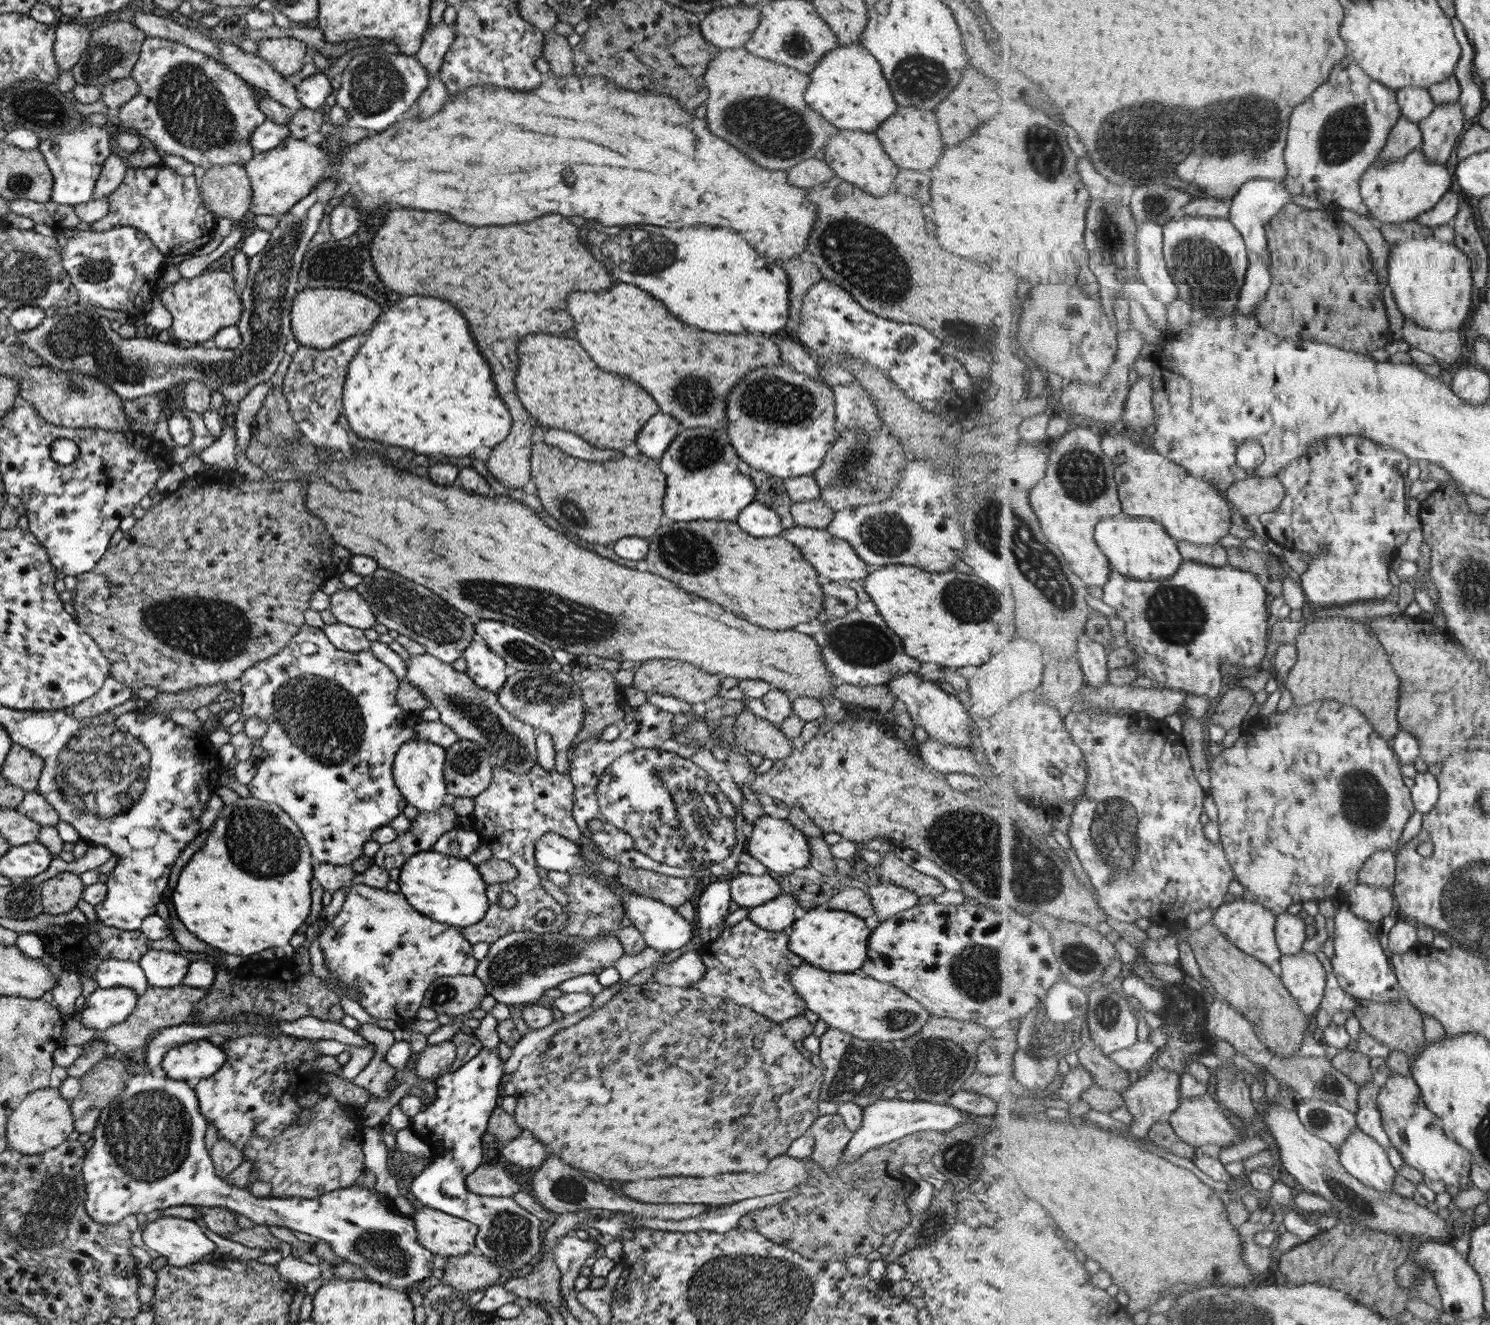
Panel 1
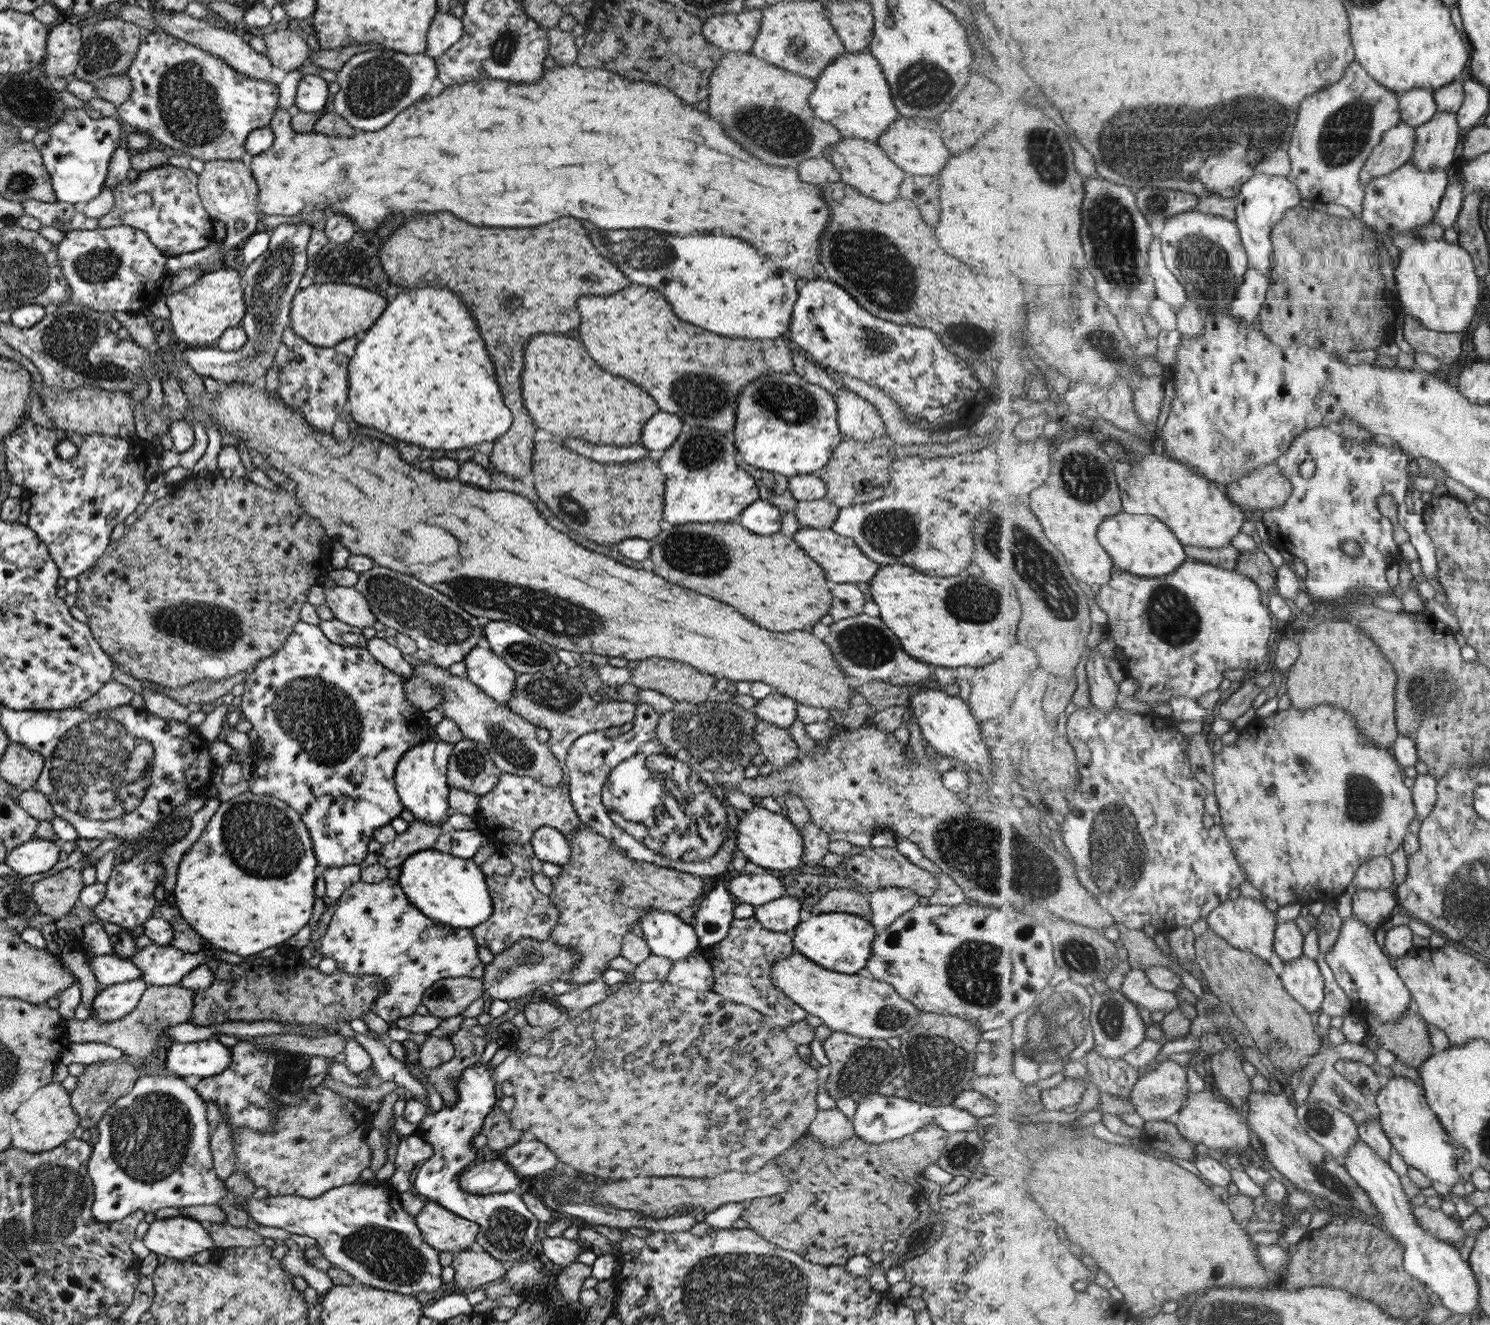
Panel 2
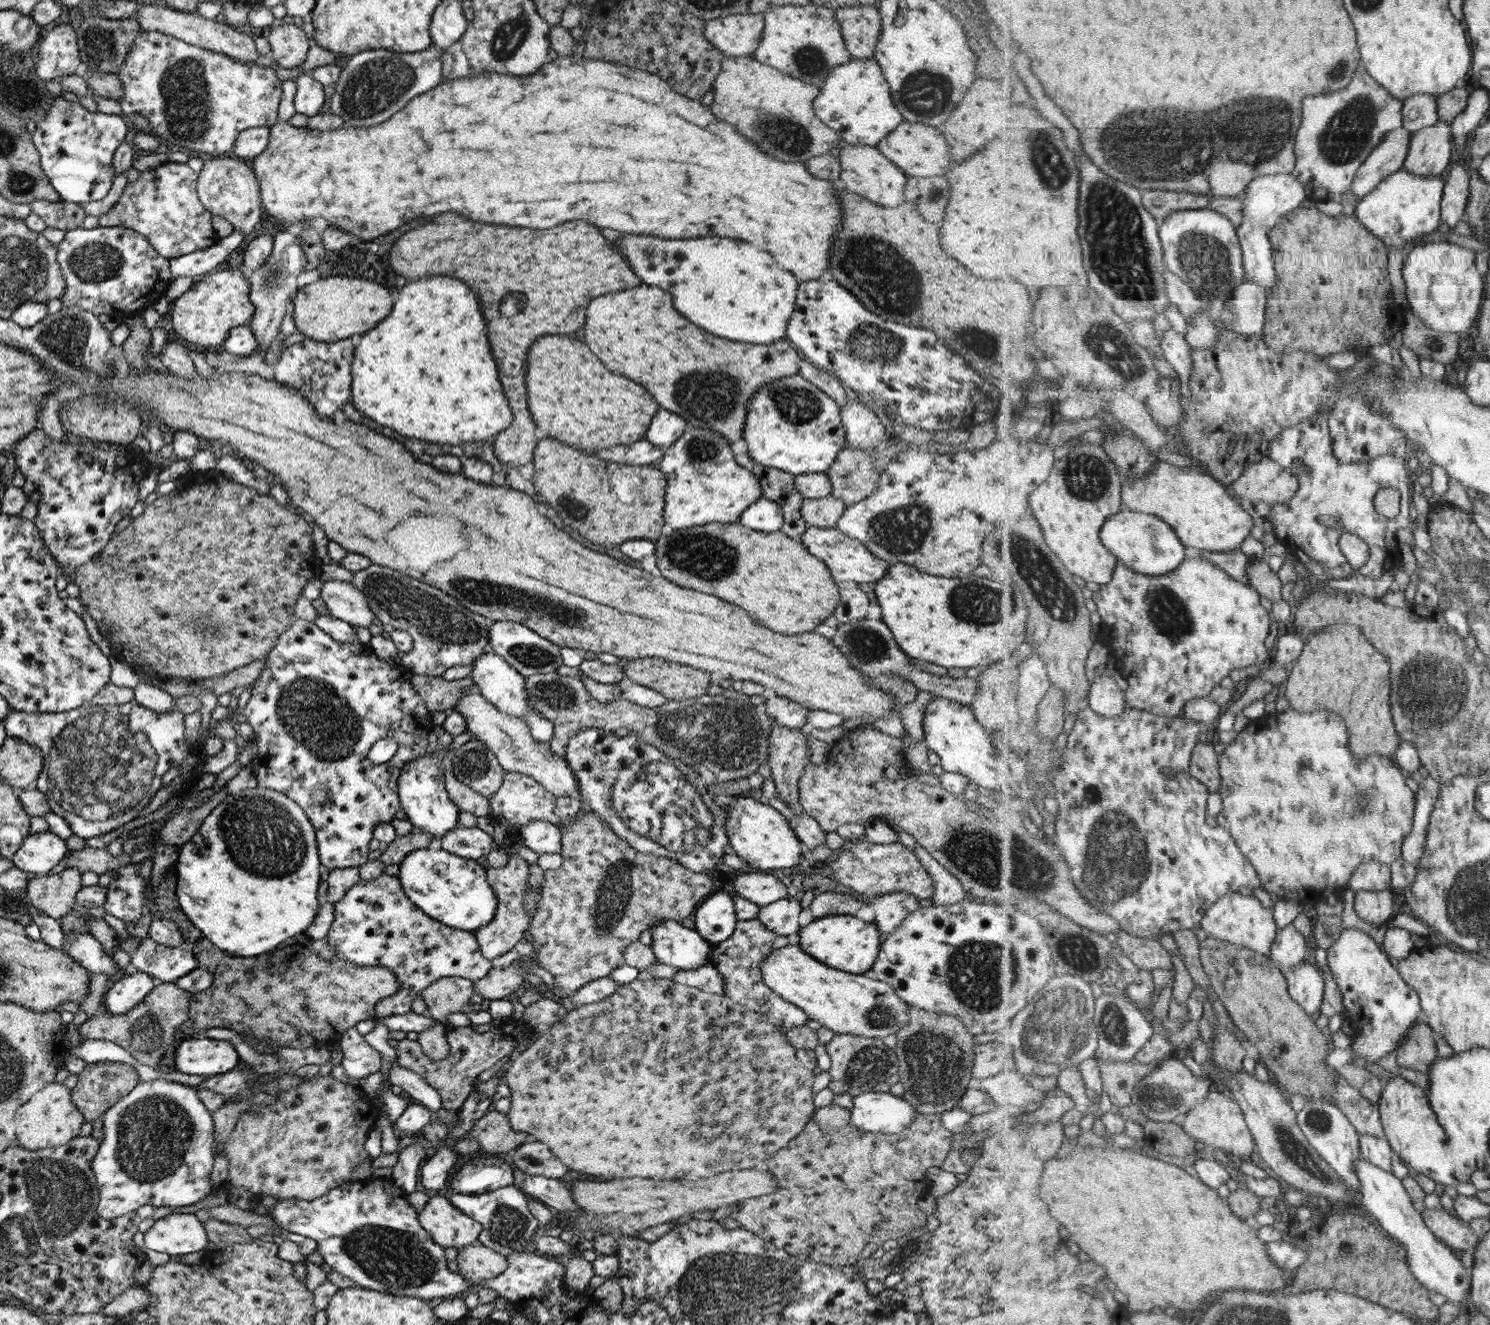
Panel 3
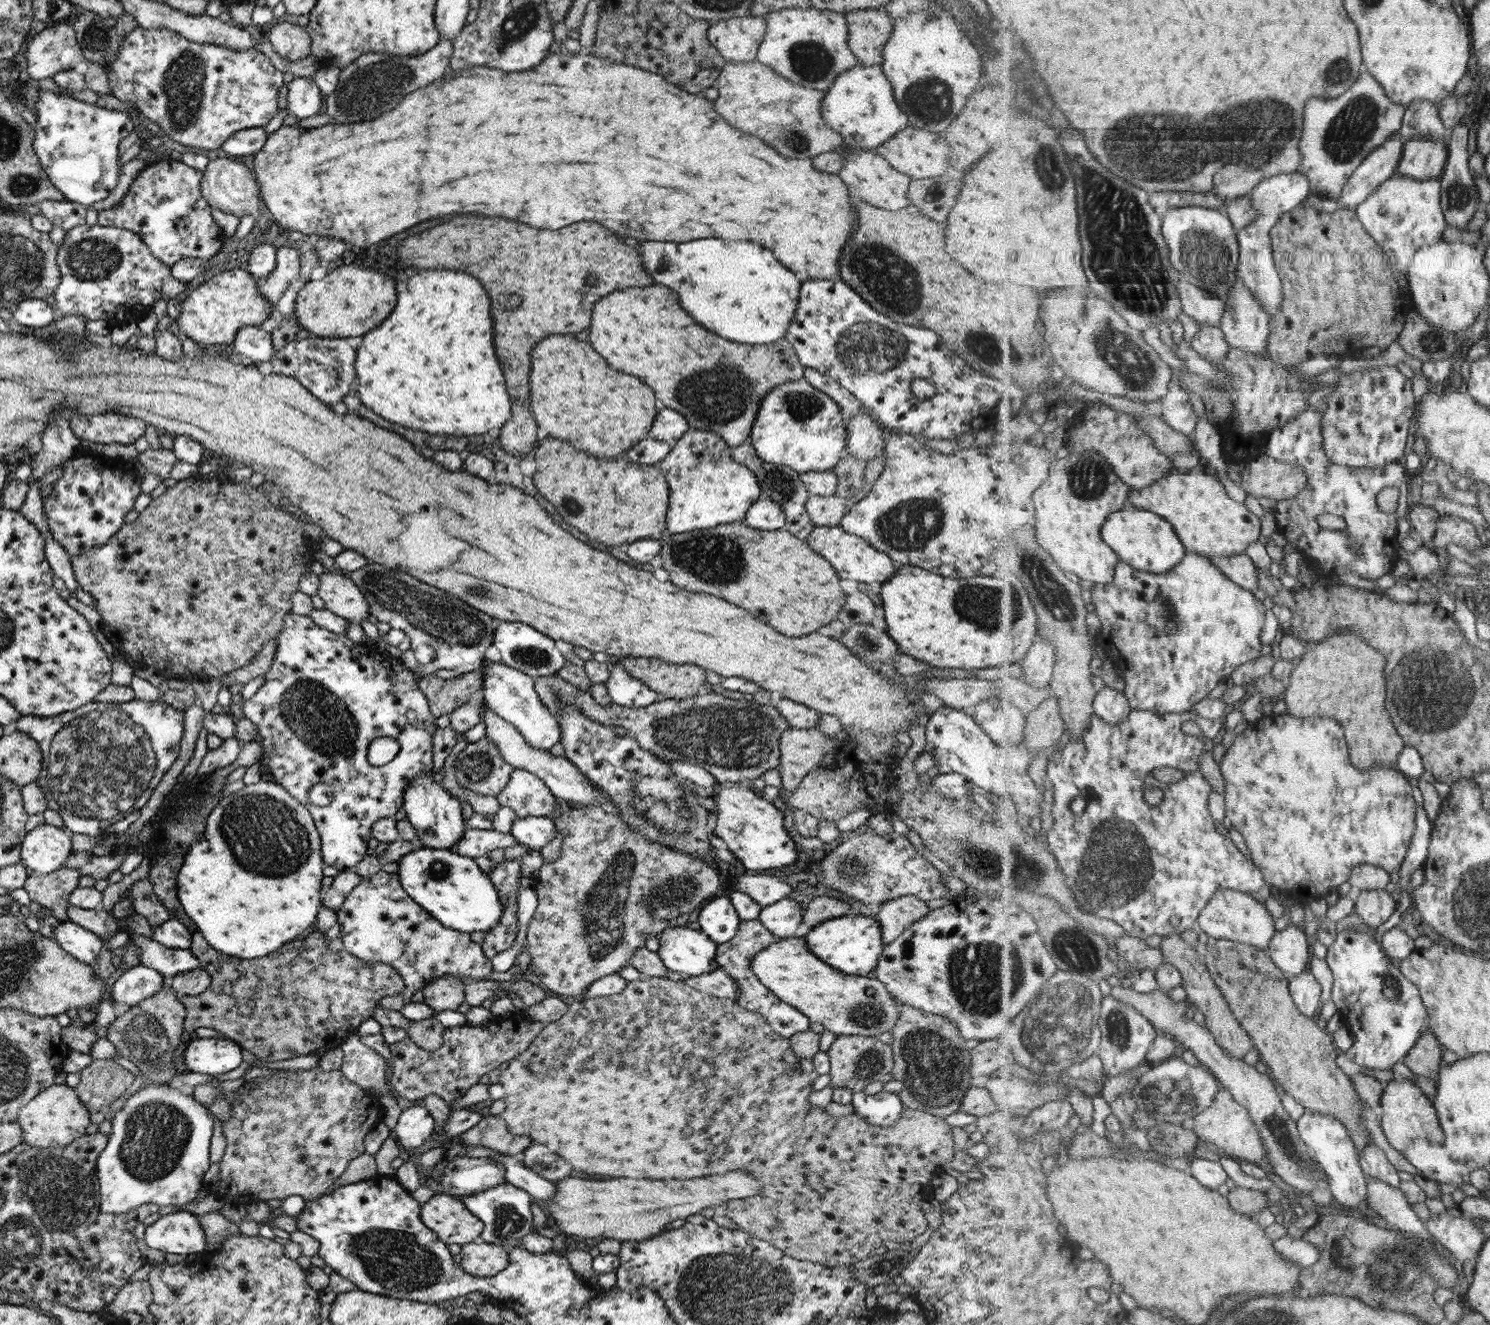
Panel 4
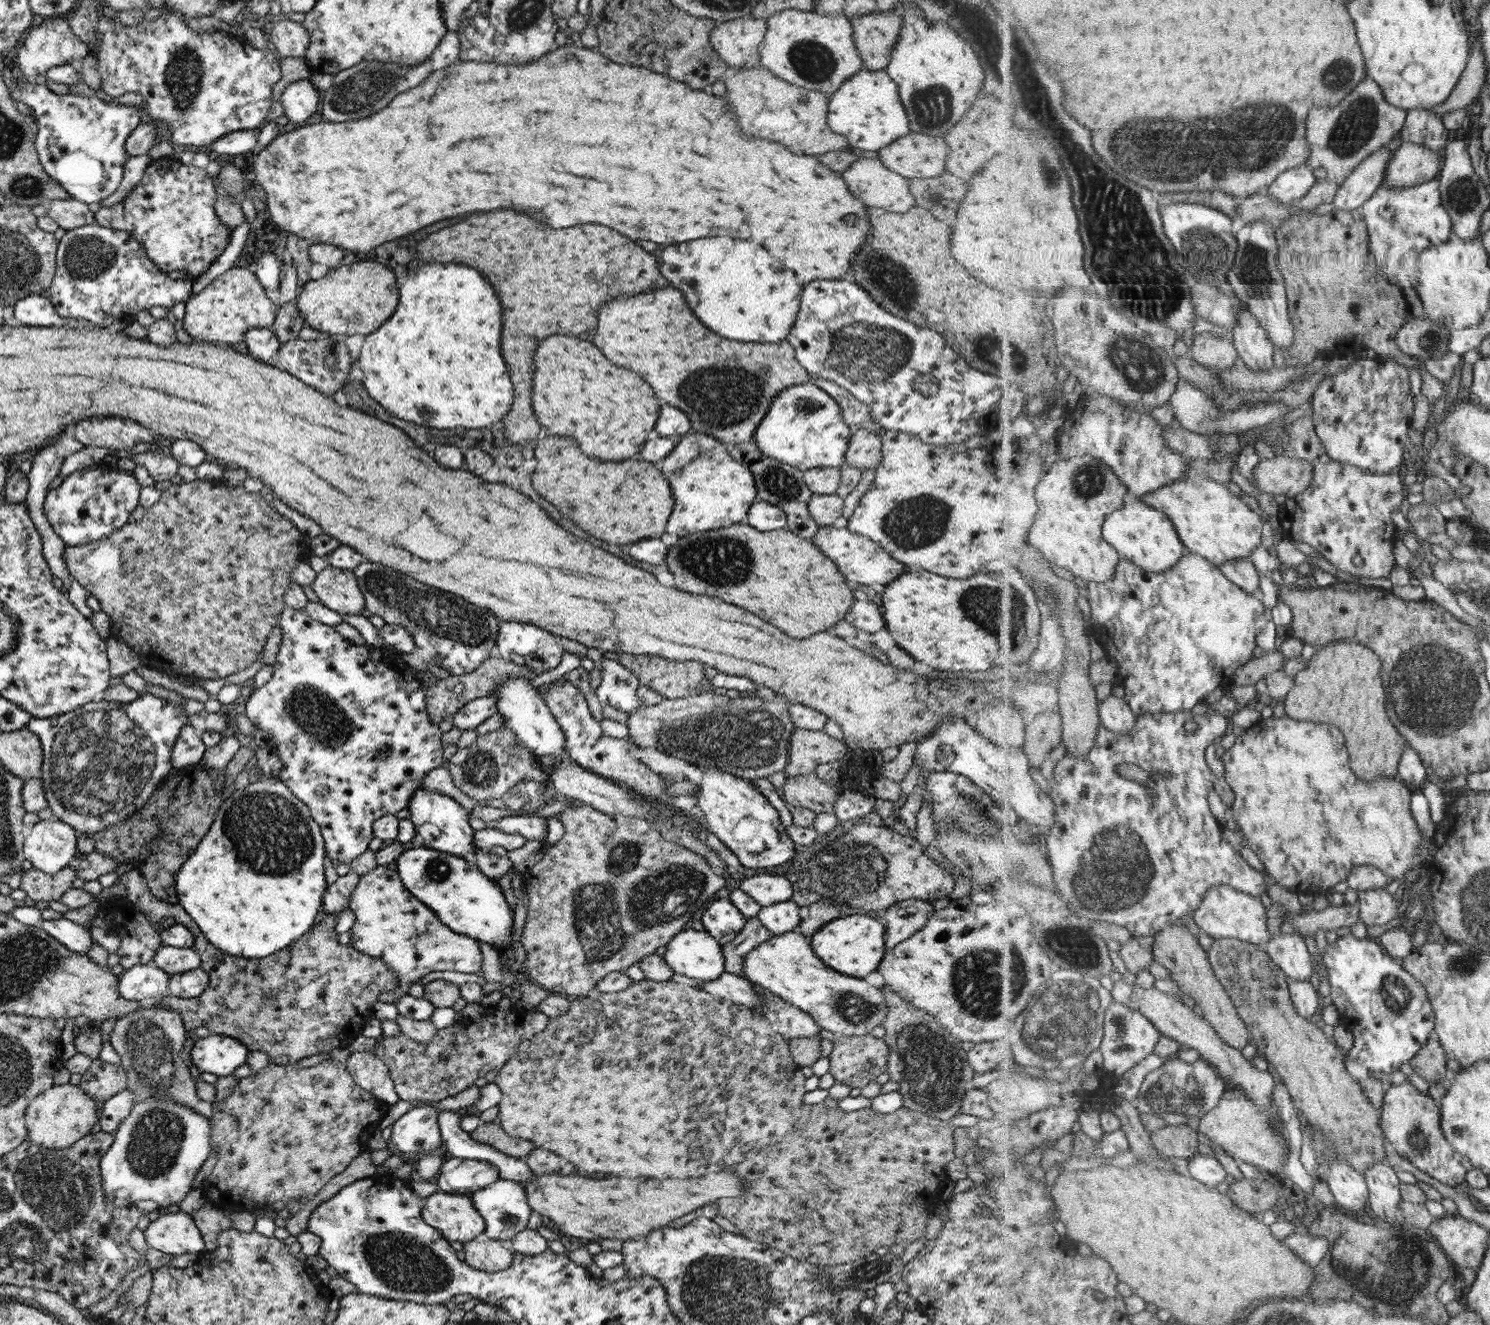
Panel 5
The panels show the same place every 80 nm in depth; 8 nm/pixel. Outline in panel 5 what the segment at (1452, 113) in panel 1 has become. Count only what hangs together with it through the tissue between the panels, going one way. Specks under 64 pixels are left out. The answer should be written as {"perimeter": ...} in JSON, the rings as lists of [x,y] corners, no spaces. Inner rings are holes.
{"perimeter":[[[1403,142],[1390,160],[1382,185],[1408,187],[1429,182],[1439,177],[1443,162],[1443,152]]]}

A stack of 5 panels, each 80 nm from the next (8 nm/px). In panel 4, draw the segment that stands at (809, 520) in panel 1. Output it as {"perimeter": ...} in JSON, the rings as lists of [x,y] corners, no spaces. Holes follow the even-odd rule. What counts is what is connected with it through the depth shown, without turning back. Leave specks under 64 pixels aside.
{"perimeter":[[[837,495],[808,496],[804,509],[814,527],[832,527],[846,513],[847,500]]]}

